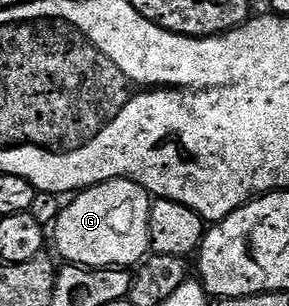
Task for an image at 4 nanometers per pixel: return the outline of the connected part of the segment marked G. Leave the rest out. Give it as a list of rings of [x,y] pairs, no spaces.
[[[113,178],[99,186],[75,193],[70,202],[58,214],[52,230],[52,246],[66,257],[71,266],[85,266],[91,270],[107,268],[134,268],[151,253],[150,248],[150,203],[152,196],[140,184],[127,178]]]

